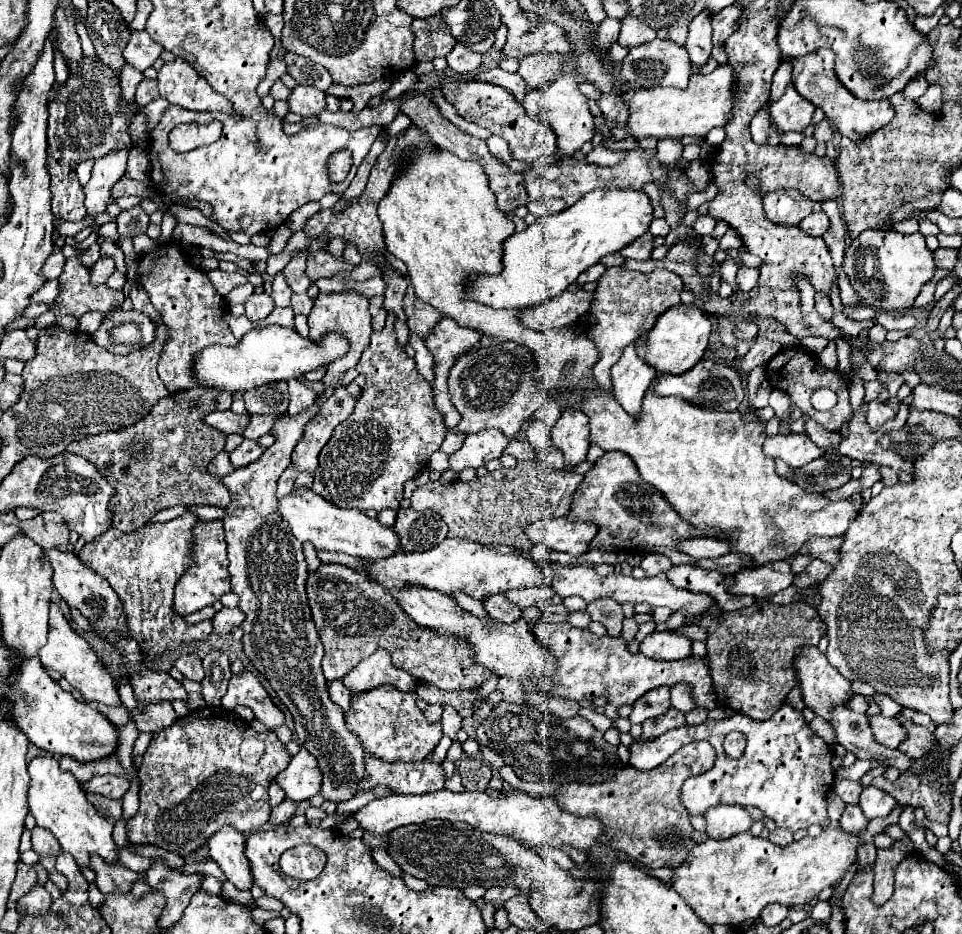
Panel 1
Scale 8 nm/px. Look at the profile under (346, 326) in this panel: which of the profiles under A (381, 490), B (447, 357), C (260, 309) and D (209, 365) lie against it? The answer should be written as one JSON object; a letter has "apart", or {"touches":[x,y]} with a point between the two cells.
{"A":{"touches":[364,349]},"B":"apart","C":"apart","D":{"touches":[322,339]}}

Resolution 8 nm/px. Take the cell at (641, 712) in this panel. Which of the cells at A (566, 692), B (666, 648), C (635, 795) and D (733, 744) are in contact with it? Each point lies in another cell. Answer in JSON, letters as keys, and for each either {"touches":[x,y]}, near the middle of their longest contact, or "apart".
{"A":{"touches":[650,690]},"B":"apart","C":"apart","D":"apart"}

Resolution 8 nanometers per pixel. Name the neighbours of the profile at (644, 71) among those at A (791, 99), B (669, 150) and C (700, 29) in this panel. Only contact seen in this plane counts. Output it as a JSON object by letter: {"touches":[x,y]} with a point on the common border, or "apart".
{"A":"apart","B":"apart","C":{"touches":[689,57]}}

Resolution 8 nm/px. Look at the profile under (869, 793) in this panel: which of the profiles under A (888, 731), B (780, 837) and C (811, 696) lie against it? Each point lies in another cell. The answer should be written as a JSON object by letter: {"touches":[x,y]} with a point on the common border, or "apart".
{"A":"apart","B":"apart","C":"apart"}

